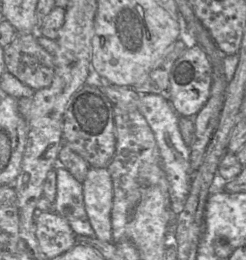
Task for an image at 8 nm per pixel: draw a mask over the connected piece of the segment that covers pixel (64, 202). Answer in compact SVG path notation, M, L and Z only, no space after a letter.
M64 167L56 171L56 214L63 217L76 236L94 237L94 230L89 222L83 199L82 184Z

